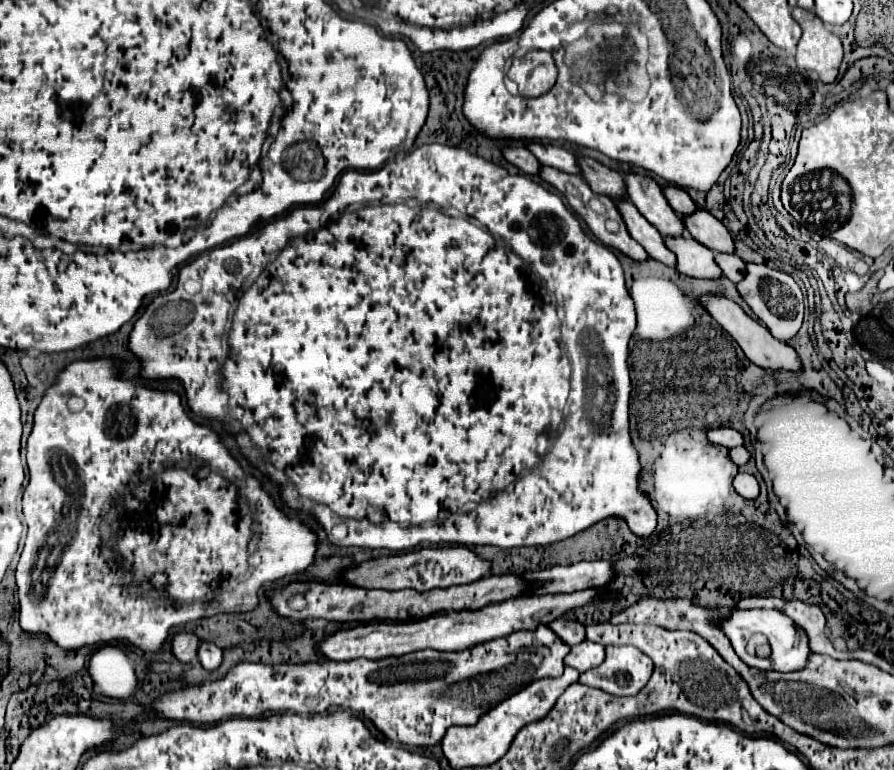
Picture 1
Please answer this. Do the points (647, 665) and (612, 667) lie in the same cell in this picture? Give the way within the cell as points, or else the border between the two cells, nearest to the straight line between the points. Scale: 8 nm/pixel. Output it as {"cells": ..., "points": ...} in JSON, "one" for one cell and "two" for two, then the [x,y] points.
{"cells":"one","points":[[630,662],[626,657]]}

